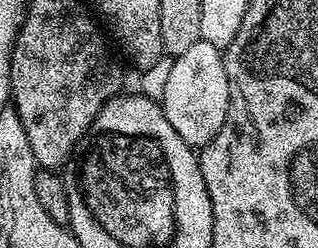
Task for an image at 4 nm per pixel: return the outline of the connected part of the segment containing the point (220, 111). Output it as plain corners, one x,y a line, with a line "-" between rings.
200,40
192,44
188,52
177,55
171,62
174,63
162,82
162,115
168,120
168,124
172,124
172,128
176,128
180,140
187,142
191,148
207,146
232,114
223,51

